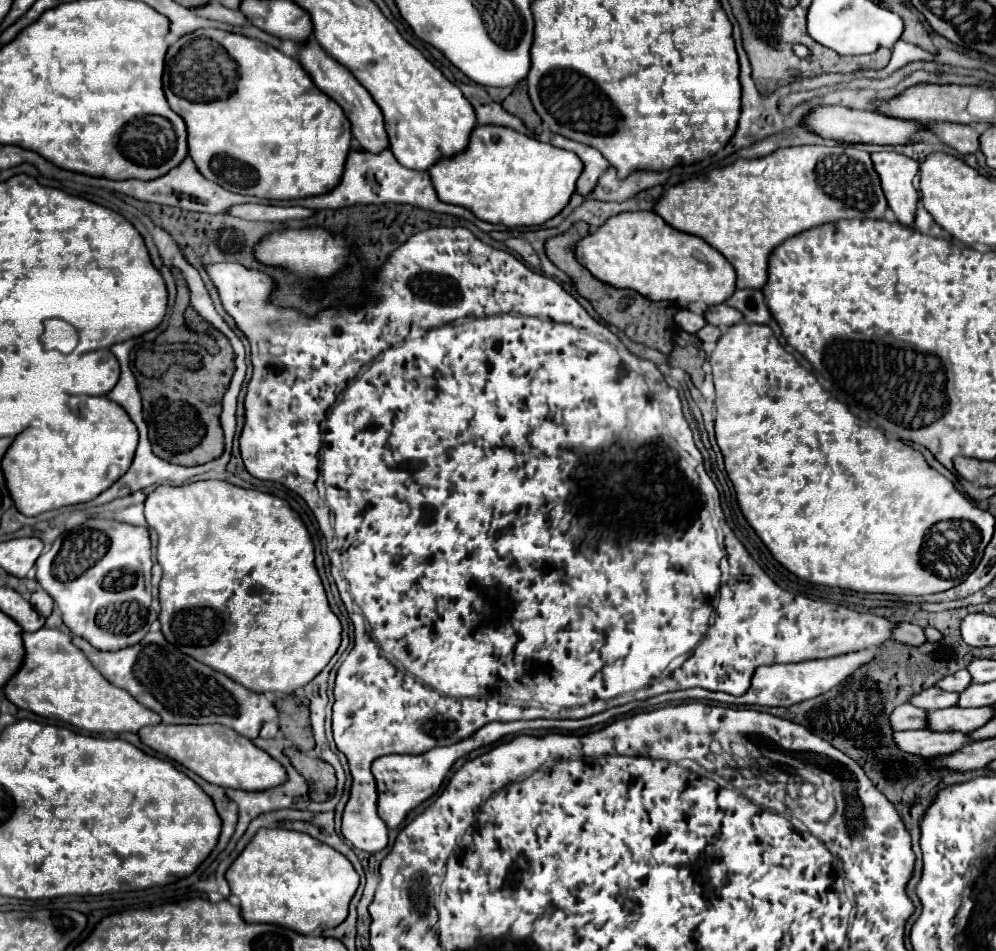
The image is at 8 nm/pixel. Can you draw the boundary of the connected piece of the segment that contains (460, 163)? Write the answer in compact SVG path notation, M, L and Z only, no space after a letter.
M476 126L470 132L470 140L464 152L454 154L446 160L438 160L438 164L432 164L428 168L434 190L438 192L438 198L442 202L464 206L470 212L474 212L476 218L492 224L502 224L508 228L540 226L552 216L556 216L574 194L574 186L580 172L582 162L578 160L578 156L574 156L574 152L554 148L552 144L544 144L536 138L530 138L526 134L502 126Z

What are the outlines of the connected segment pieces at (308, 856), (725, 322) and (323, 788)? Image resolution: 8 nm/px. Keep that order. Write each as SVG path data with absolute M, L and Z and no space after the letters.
M260 828L226 870L226 880L240 898L246 922L270 922L300 934L320 934L342 924L358 888L358 874L344 854L308 834L284 828Z
M718 304L718 306L708 306L704 312L704 320L718 326L718 328L730 328L738 322L742 322L742 314L726 304Z
M284 748L284 754L290 758L294 768L298 768L298 774L306 778L310 784L310 798L312 800L328 800L334 794L336 788L336 776L334 768L318 758L310 758L302 754L296 748Z

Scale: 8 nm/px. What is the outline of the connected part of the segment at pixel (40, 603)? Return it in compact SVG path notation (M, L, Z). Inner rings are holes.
M44 590L34 592L34 594L30 596L30 604L34 606L34 610L36 610L42 618L48 618L48 616L50 616L50 612L52 612L52 606L54 606L52 598L50 598Z

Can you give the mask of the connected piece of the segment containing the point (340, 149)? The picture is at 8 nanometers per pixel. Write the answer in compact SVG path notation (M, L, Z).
M198 28L194 32L184 34L174 44L168 46L168 52L166 52L166 58L164 58L162 84L164 84L164 94L166 94L166 100L168 100L170 108L178 116L182 116L186 126L188 126L188 154L190 154L190 158L194 160L194 164L198 166L202 176L220 184L222 188L226 188L230 192L238 192L238 194L258 196L258 198L292 200L292 198L304 198L304 196L316 196L316 194L330 192L340 182L342 172L344 172L346 156L352 148L350 122L344 116L342 108L330 96L326 96L324 92L320 92L316 88L310 74L300 66L300 62L282 54L274 46L270 46L266 42L260 42L256 38L248 38L248 36L242 36L242 34L218 30L218 28Z

